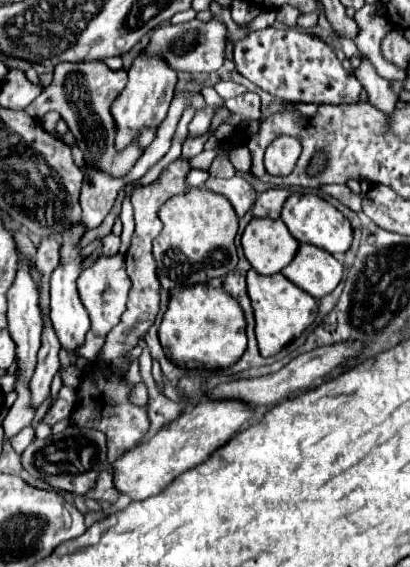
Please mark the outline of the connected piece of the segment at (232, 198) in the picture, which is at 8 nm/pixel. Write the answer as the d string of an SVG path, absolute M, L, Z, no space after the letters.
M239 175L231 177L231 179L209 177L205 187L215 191L215 193L219 193L219 195L223 195L223 197L227 197L239 217L243 217L253 207L255 199L257 199L255 189L243 177L239 177Z

